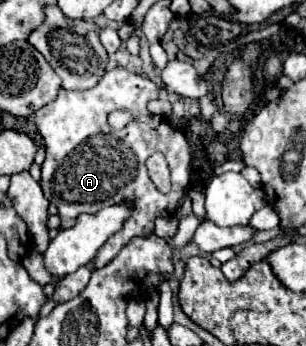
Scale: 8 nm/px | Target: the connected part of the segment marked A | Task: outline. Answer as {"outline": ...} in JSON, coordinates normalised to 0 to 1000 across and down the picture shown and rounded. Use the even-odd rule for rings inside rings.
{"outline":[[[373,197],[373,202],[353,202],[340,214],[340,225],[294,260],[268,260],[268,266],[261,260],[248,260],[248,266],[196,260],[176,295],[150,301],[144,312],[131,312],[111,329],[118,370],[150,422],[150,462],[137,474],[137,526],[131,532],[137,532],[144,566],[190,601],[190,618],[196,618],[190,665],[229,659],[248,642],[248,624],[261,613],[320,613],[327,601],[340,601],[353,590],[386,590],[392,578],[412,578],[412,572],[438,578],[438,590],[444,590],[431,624],[405,642],[405,659],[379,682],[366,682],[366,694],[353,694],[353,705],[340,705],[340,717],[327,717],[327,728],[307,751],[307,769],[320,769],[320,775],[353,763],[353,751],[366,751],[366,740],[379,740],[399,723],[399,711],[418,705],[418,694],[431,694],[431,682],[490,676],[503,665],[510,630],[569,624],[582,607],[582,578],[608,561],[608,549],[621,538],[621,462],[627,457],[621,457],[621,422],[614,422],[601,387],[588,376],[569,376],[529,335],[490,329],[477,318],[477,295],[516,283],[516,272],[523,272],[523,254],[490,225],[431,214],[405,197]],[[386,312],[425,318],[444,335],[444,353],[418,358],[399,376],[359,370],[359,382],[353,382],[346,335],[353,335],[353,324],[386,318]],[[497,439],[529,439],[549,462],[549,480],[562,497],[562,549],[549,561],[516,555],[516,543],[503,538],[503,526],[484,509],[471,468]]]}

